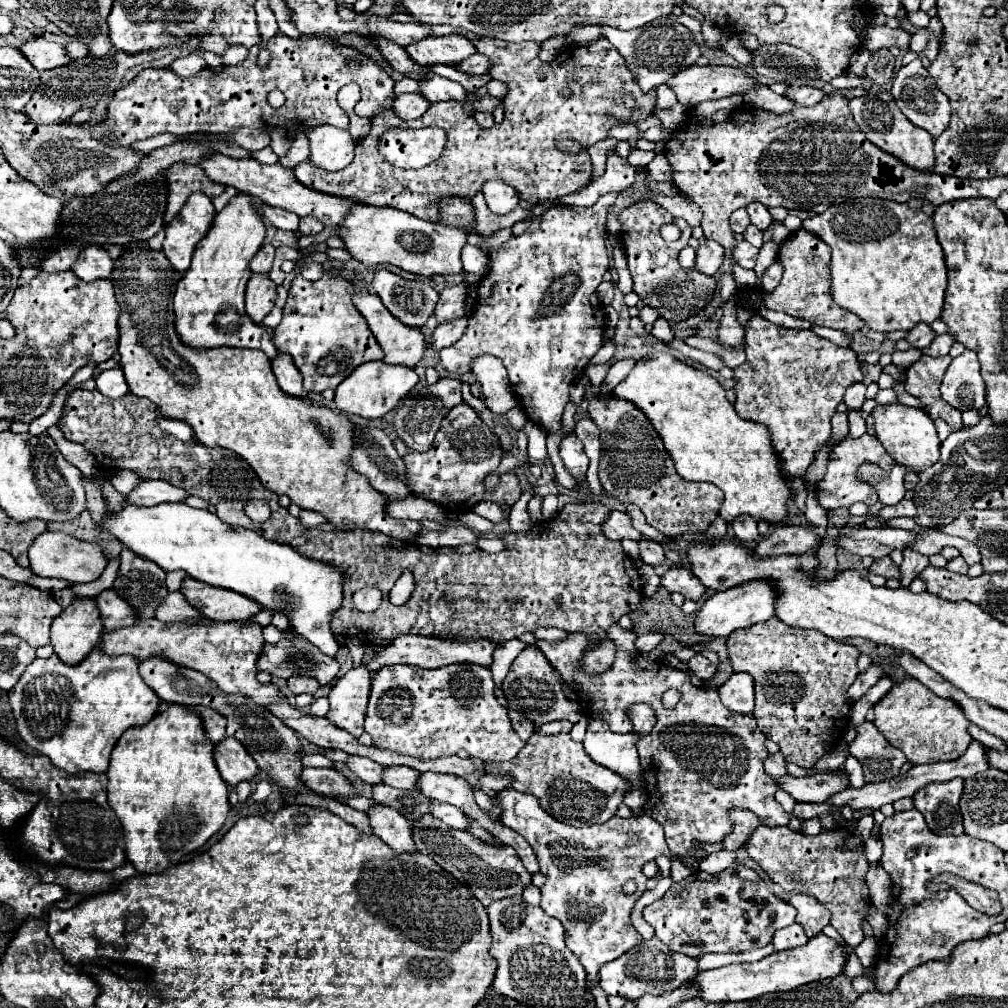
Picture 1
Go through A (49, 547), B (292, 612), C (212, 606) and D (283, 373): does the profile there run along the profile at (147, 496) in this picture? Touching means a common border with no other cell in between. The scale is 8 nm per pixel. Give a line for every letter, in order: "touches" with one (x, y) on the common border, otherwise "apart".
A: apart
B: touches (153, 505)
C: apart
D: apart

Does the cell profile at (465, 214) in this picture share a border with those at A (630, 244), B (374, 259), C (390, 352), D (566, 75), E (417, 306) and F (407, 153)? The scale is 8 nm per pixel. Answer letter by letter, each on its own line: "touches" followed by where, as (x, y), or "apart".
A: apart
B: touches (453, 226)
C: apart
D: touches (449, 197)
E: apart
F: apart

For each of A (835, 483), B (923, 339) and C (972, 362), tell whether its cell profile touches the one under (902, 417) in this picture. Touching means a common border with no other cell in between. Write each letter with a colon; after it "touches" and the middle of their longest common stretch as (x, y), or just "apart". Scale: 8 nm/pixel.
A: touches (885, 449)
B: apart
C: apart

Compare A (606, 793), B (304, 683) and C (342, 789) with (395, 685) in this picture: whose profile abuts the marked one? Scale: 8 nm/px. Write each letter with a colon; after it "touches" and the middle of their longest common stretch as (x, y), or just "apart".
A: touches (505, 760)
B: apart
C: apart

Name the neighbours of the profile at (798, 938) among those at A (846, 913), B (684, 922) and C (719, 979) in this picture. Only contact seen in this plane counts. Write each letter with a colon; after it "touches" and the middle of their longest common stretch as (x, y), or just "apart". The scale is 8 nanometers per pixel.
A: apart
B: touches (779, 928)
C: touches (793, 947)

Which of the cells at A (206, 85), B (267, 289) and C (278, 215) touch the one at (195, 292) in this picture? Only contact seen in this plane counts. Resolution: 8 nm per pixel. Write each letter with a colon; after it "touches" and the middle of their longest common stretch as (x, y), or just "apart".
A: apart
B: touches (244, 304)
C: touches (262, 216)

